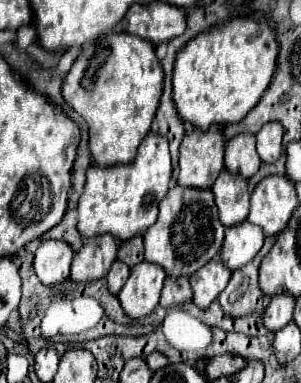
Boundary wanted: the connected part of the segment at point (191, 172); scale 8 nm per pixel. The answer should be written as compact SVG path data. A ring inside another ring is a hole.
M217 124L209 130L195 128L187 132L179 146L179 180L181 186L211 188L223 168L225 138Z

